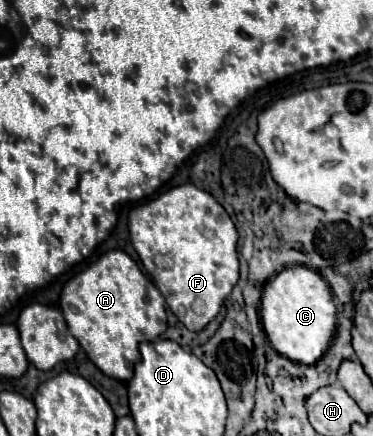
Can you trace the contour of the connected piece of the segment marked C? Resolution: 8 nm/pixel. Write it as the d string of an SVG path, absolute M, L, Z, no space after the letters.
M291 266L281 270L263 288L261 324L271 346L291 362L313 364L331 344L337 324L337 308L333 294L323 278L307 266Z

